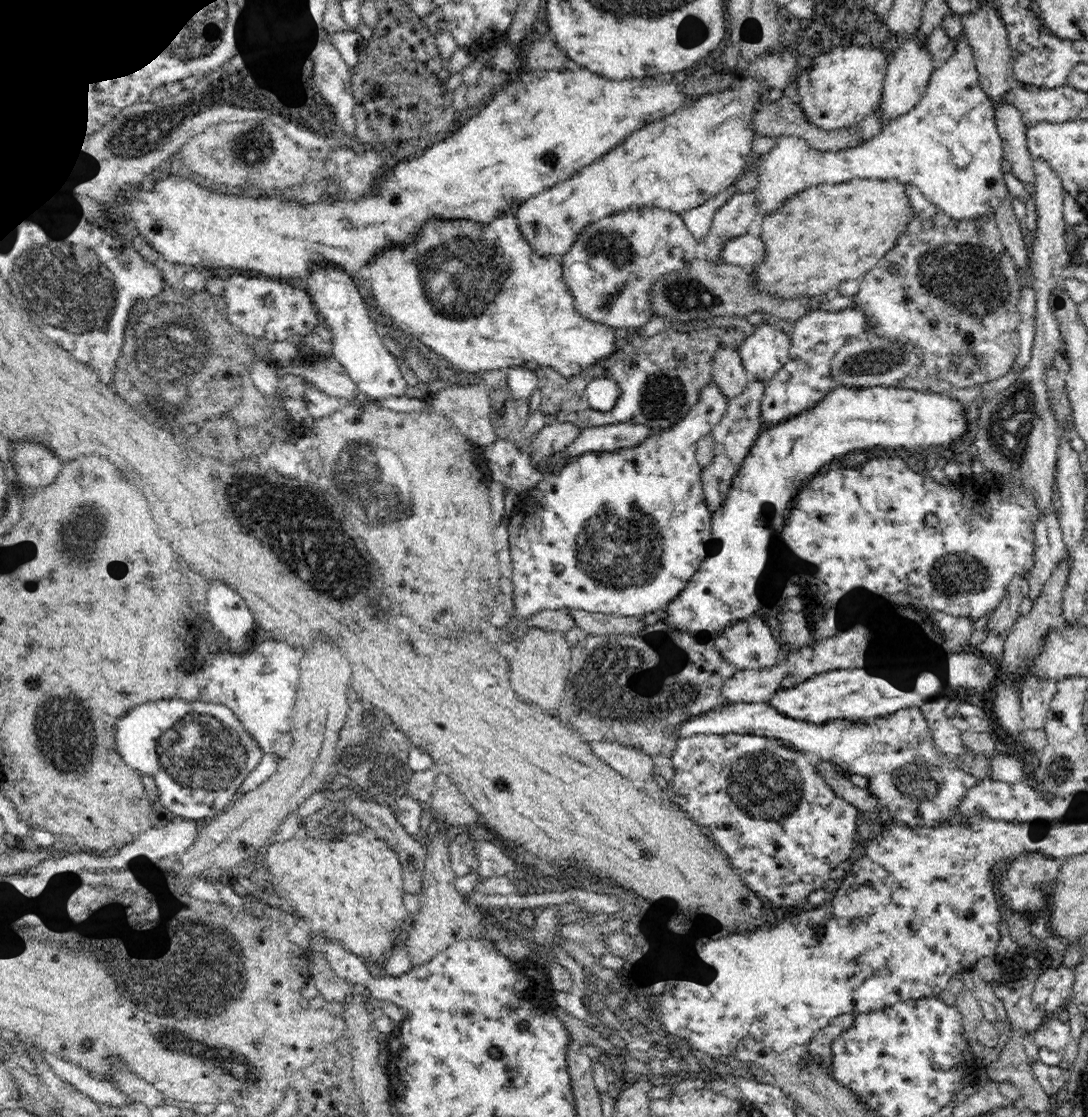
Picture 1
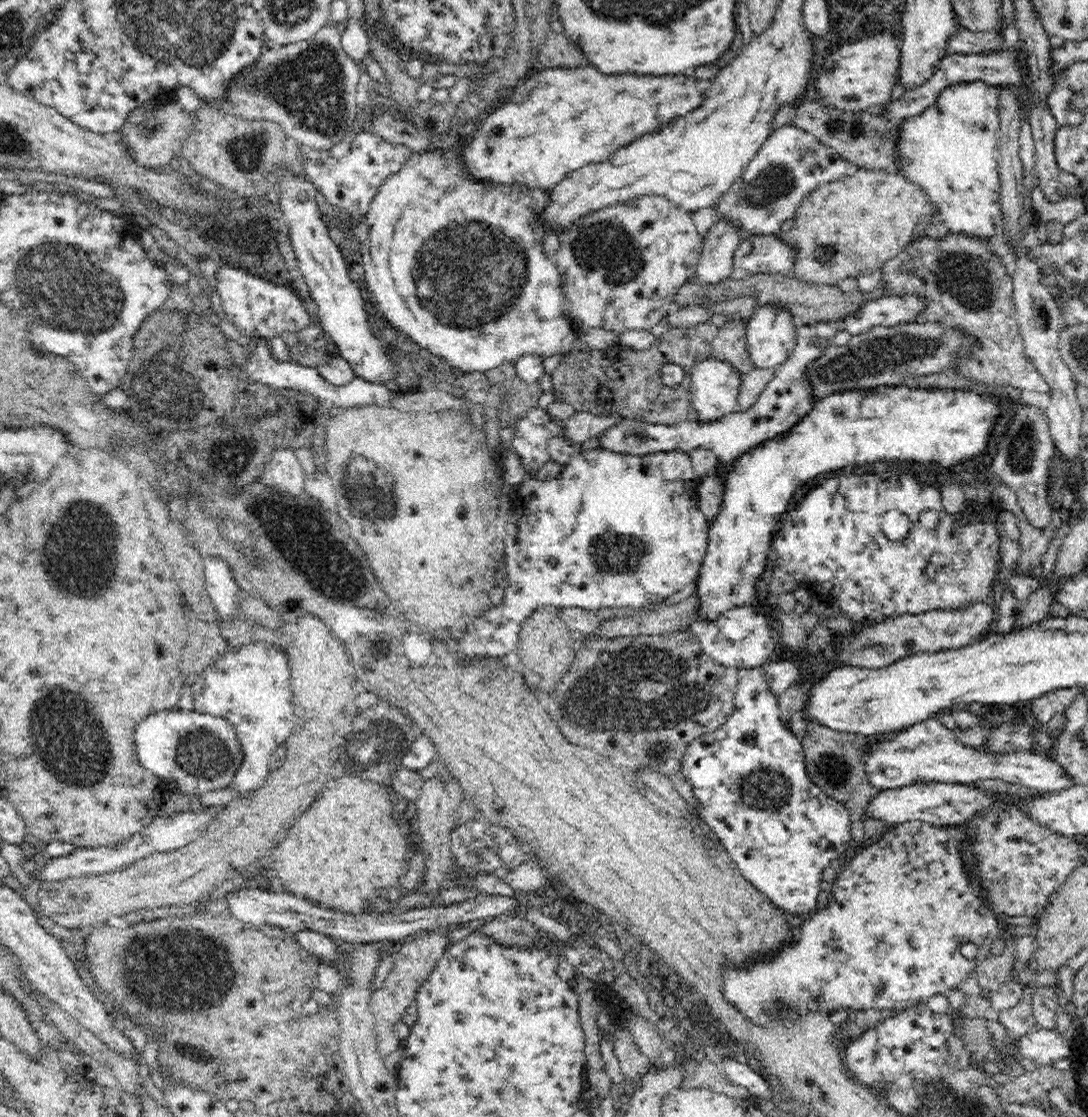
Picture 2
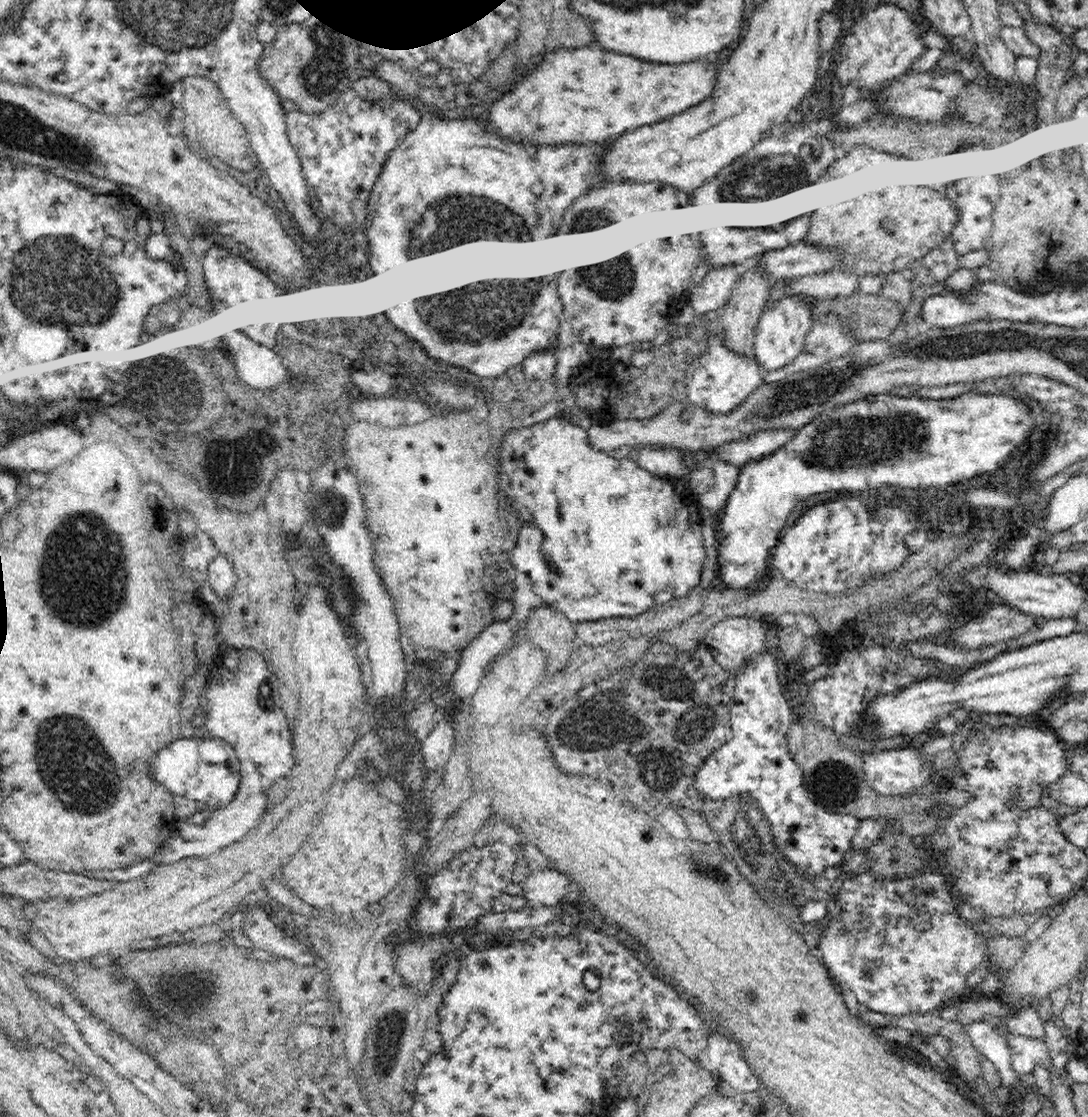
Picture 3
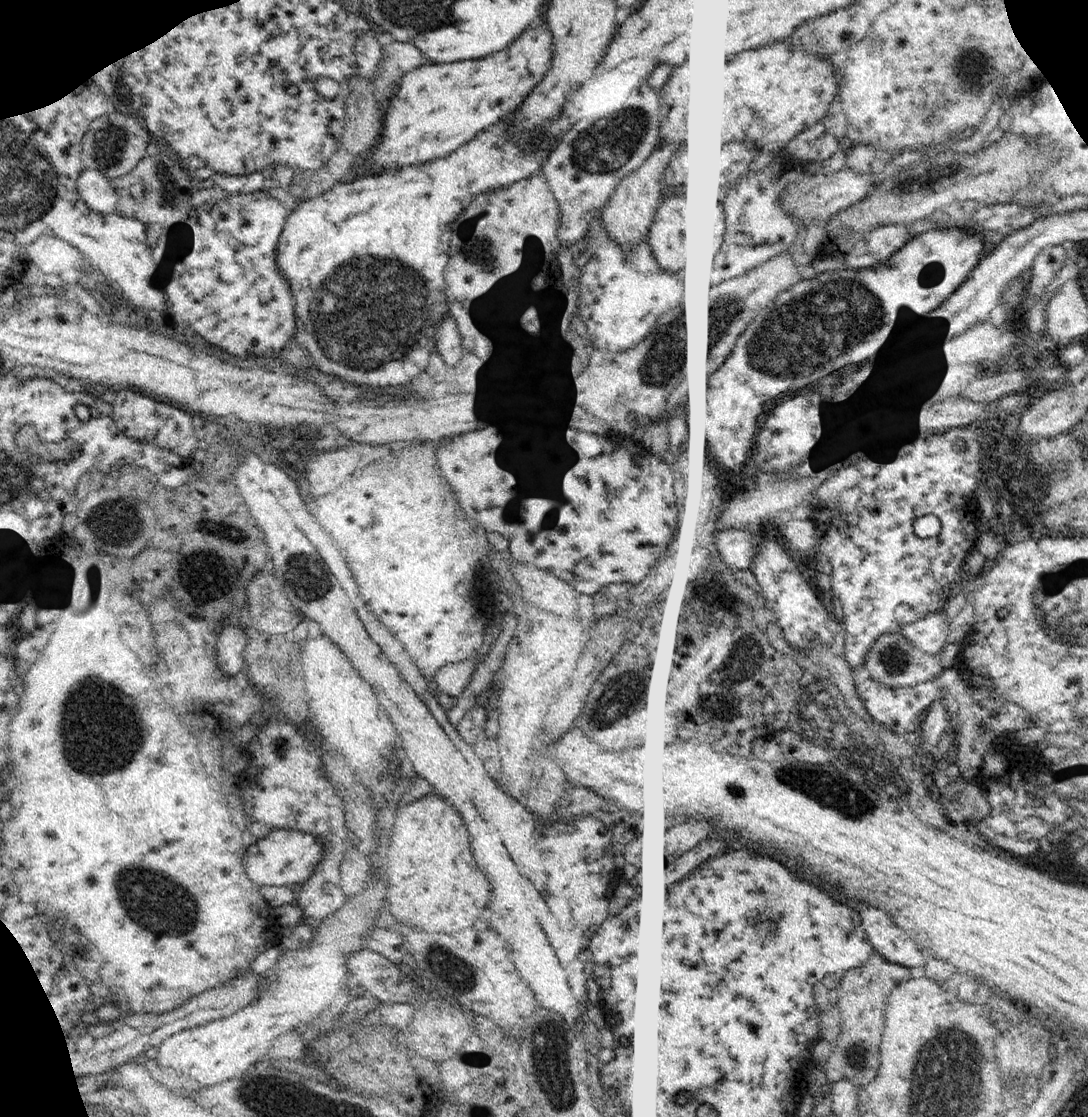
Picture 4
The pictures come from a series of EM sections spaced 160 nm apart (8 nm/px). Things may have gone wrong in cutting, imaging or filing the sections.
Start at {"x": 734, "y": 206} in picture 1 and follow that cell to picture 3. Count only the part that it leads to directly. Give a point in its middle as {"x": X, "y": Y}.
{"x": 709, "y": 296}

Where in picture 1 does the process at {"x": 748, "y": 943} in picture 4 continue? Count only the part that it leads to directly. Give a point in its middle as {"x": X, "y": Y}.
{"x": 476, "y": 1048}

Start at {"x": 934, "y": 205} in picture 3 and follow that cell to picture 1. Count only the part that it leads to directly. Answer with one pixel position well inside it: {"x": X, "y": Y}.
{"x": 830, "y": 234}

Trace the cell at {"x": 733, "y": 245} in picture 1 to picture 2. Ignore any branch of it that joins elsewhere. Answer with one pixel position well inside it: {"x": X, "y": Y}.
{"x": 758, "y": 255}

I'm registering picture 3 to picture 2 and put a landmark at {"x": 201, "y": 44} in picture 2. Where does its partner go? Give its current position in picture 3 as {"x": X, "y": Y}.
{"x": 196, "y": 22}

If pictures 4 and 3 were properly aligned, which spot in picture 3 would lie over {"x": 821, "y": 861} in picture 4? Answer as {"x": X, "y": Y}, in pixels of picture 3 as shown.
{"x": 692, "y": 949}

